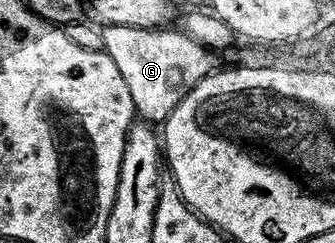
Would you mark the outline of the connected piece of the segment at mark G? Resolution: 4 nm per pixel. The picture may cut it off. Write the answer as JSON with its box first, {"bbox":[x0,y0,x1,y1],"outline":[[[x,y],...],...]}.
{"bbox":[104,26,216,124],"outline":[[[104,26],[104,50],[117,64],[117,72],[125,79],[129,96],[133,96],[136,115],[144,123],[162,124],[177,108],[180,100],[193,89],[206,74],[216,69],[212,51],[202,46],[195,38],[184,34],[182,29],[125,28]]]}

